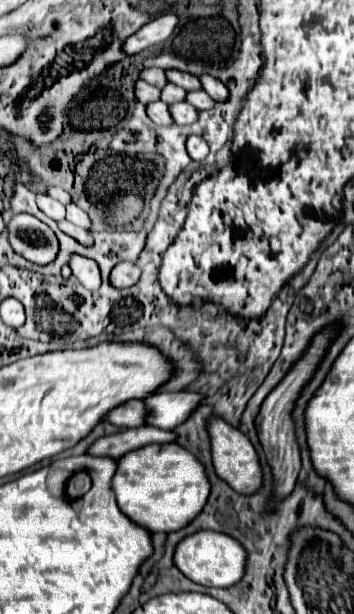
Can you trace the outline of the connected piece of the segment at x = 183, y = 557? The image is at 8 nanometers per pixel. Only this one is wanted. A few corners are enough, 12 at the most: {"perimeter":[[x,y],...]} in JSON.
{"perimeter":[[215,530],[183,538],[175,566],[201,586],[229,588],[247,552]]}

